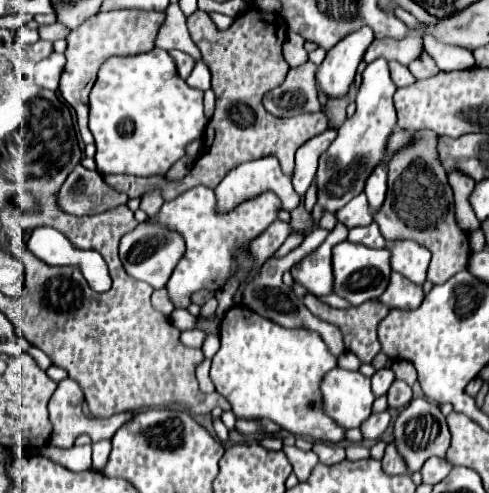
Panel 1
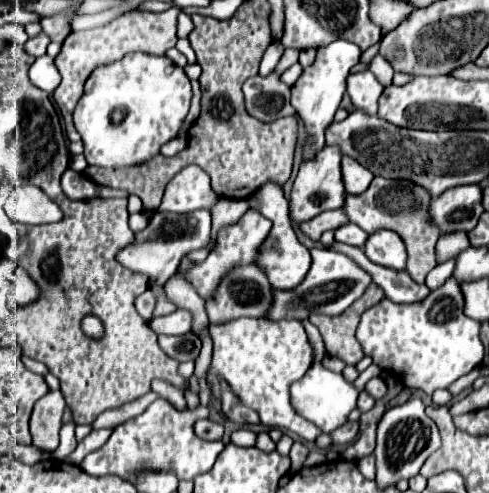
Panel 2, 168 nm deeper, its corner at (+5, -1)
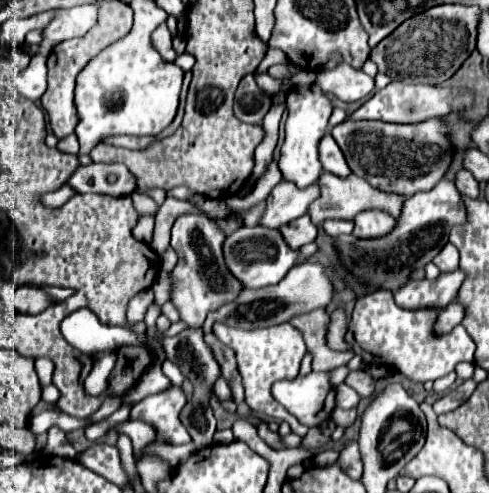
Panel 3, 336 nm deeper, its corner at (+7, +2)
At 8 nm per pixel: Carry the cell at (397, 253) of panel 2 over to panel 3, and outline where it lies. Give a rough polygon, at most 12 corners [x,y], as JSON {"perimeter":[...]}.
{"perimeter":[[359,211],[353,235],[387,235],[395,219],[385,211]]}

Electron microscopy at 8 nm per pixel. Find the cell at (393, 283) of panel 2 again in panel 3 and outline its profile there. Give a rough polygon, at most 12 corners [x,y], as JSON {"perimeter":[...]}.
{"perimeter":[[463,271],[409,281],[395,293],[403,309],[443,311],[465,279]]}

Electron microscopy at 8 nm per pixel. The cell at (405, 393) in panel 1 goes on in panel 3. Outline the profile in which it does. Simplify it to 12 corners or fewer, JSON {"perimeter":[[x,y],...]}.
{"perimeter":[[351,371],[345,383],[361,397],[373,395],[373,377],[367,371]]}

